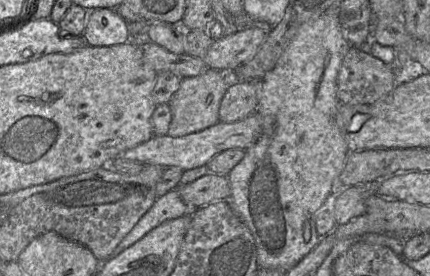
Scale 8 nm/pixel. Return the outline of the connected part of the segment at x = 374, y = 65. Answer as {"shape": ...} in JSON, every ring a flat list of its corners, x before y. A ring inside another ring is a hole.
{"shape":[[350,46,337,77,340,103,373,104,384,99,396,85,392,68,358,47]]}

